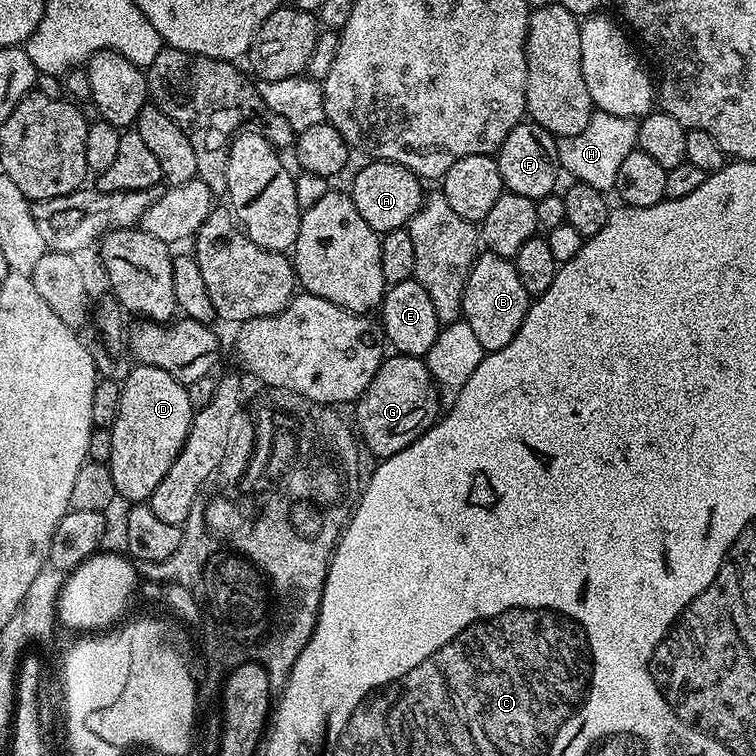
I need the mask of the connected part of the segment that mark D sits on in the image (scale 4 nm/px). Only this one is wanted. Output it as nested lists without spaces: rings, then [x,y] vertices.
[[[137,363],[120,384],[120,405],[118,418],[110,426],[113,446],[107,462],[110,474],[114,478],[117,497],[128,499],[128,502],[144,502],[152,495],[154,486],[166,478],[166,470],[178,458],[182,446],[186,442],[186,434],[190,430],[190,422],[194,409],[190,406],[190,398],[185,385],[166,374],[166,370],[158,370],[158,366]]]

